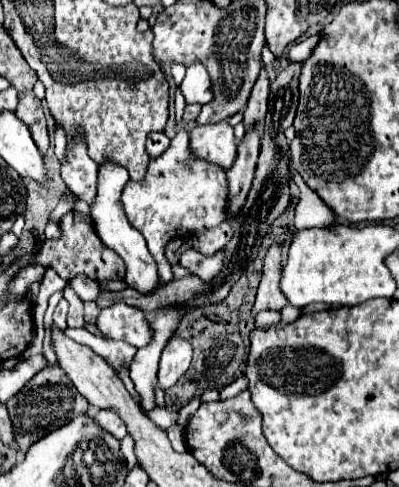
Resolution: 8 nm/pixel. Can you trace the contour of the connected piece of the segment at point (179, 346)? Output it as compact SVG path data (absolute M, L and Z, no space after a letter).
M170 339L160 357L158 383L160 389L170 389L190 367L192 361L192 345L184 339Z

